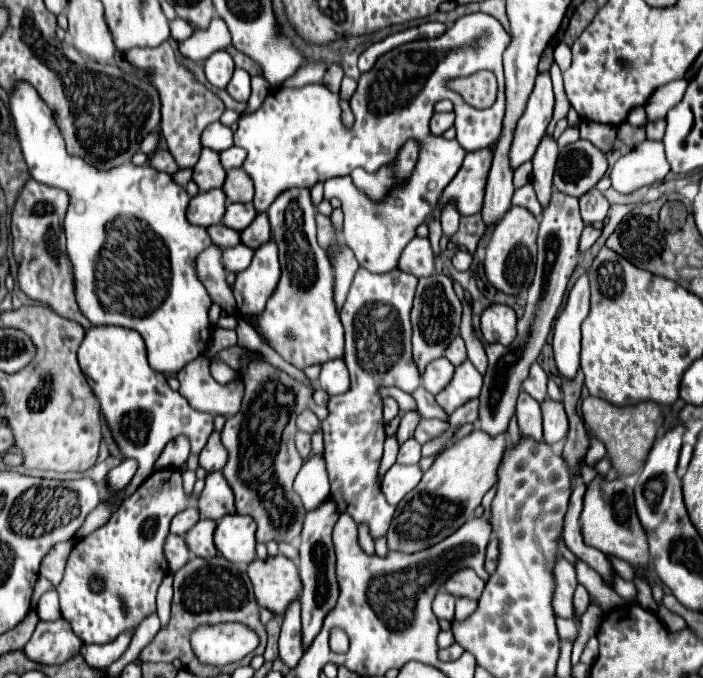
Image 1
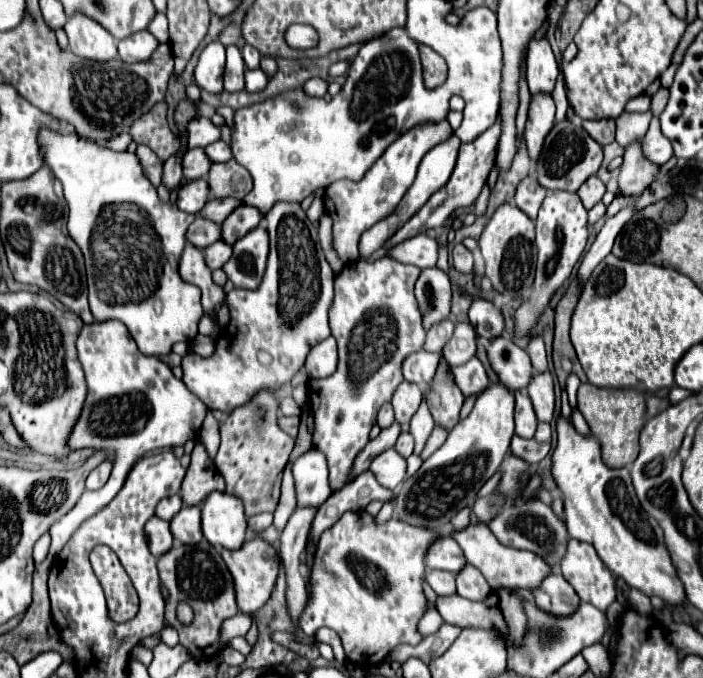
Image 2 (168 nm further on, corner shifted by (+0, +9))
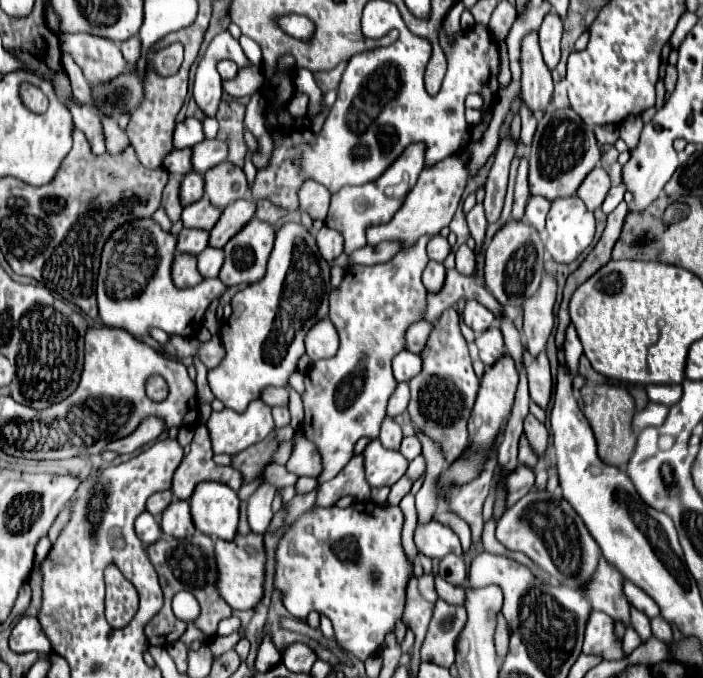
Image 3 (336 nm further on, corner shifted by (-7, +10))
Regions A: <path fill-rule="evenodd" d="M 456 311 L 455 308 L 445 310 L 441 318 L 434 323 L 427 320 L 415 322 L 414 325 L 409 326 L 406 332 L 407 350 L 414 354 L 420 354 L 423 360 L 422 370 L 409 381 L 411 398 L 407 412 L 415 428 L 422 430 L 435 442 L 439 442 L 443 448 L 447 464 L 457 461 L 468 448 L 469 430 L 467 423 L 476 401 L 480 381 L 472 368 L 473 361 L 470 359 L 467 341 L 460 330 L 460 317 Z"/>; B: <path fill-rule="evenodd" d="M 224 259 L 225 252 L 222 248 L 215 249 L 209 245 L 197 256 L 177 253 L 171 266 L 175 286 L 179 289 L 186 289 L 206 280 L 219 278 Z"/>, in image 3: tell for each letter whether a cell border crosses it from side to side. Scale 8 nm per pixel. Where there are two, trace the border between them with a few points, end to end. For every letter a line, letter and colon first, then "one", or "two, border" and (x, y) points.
A: two, border (434, 323), (434, 327), (426, 340), (421, 355)
B: two, border (197, 256), (197, 269), (205, 280)

